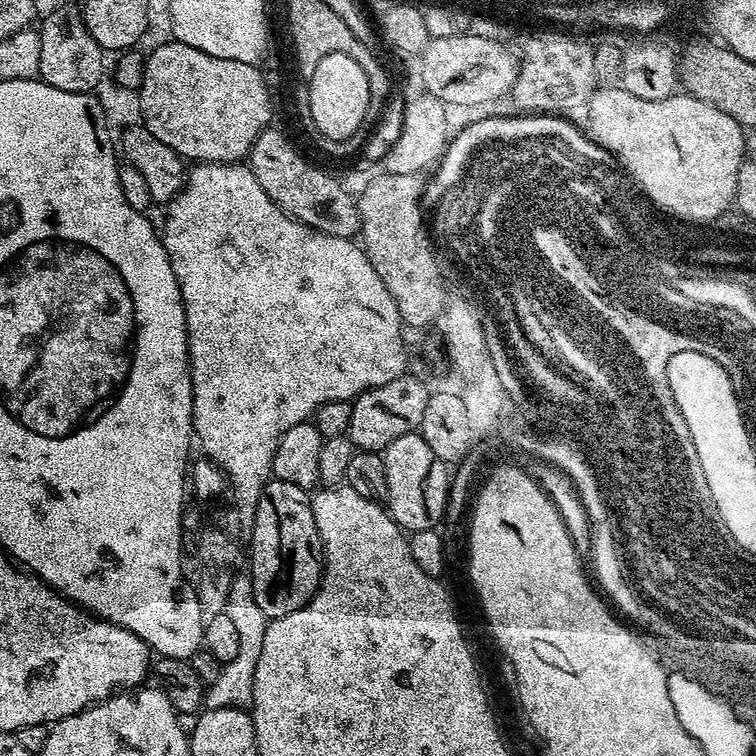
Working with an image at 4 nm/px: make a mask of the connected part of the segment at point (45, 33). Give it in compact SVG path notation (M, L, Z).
M60 8L52 12L39 25L38 31L42 42L42 62L40 63L39 79L45 80L50 86L67 92L91 93L105 79L105 49L94 42L90 30L84 24L83 15L79 11L67 12Z

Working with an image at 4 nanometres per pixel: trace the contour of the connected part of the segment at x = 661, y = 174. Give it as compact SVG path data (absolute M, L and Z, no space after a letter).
M613 86L613 88L597 87L592 96L587 100L586 112L588 112L588 126L586 125L586 133L594 143L611 152L619 163L619 167L631 179L636 179L637 187L640 190L651 192L652 196L659 200L660 203L666 204L673 211L683 213L685 218L716 218L718 220L724 216L723 212L733 207L736 199L736 179L738 178L738 170L740 163L744 161L744 142L746 139L745 129L740 127L740 123L734 118L730 118L730 114L722 114L722 110L718 110L710 102L702 102L698 98L687 94L673 94L662 98L661 100L647 100L646 98L638 98L634 94L630 94L625 88Z

